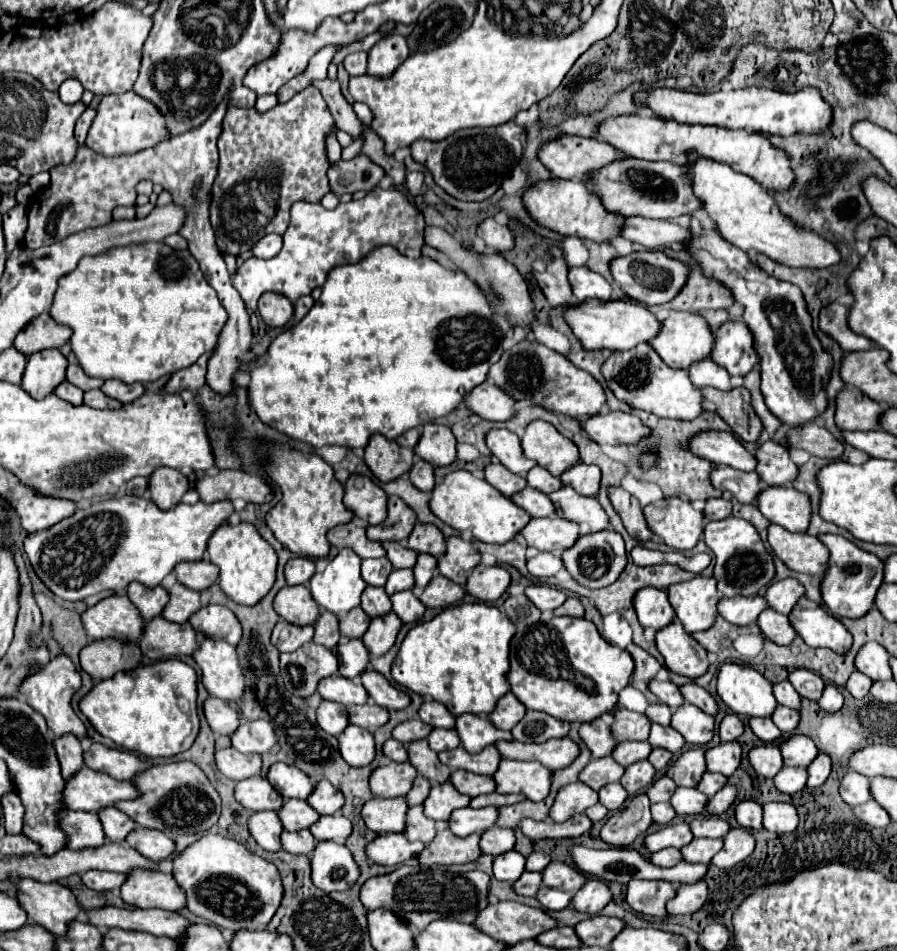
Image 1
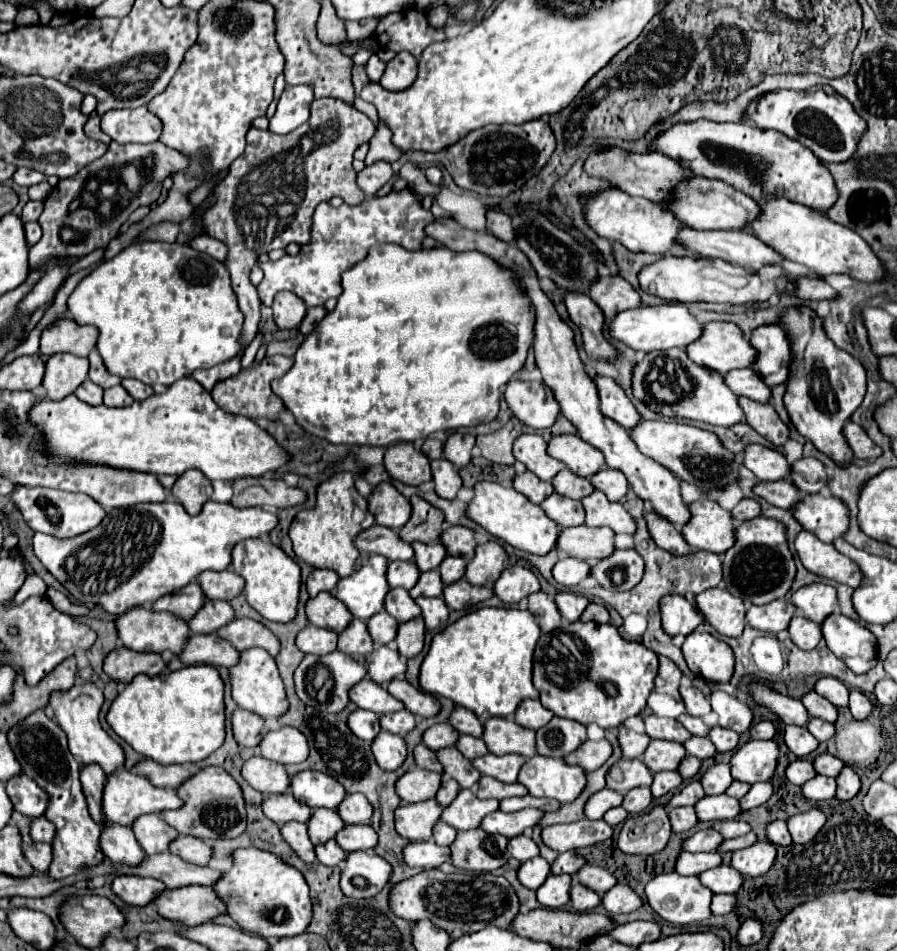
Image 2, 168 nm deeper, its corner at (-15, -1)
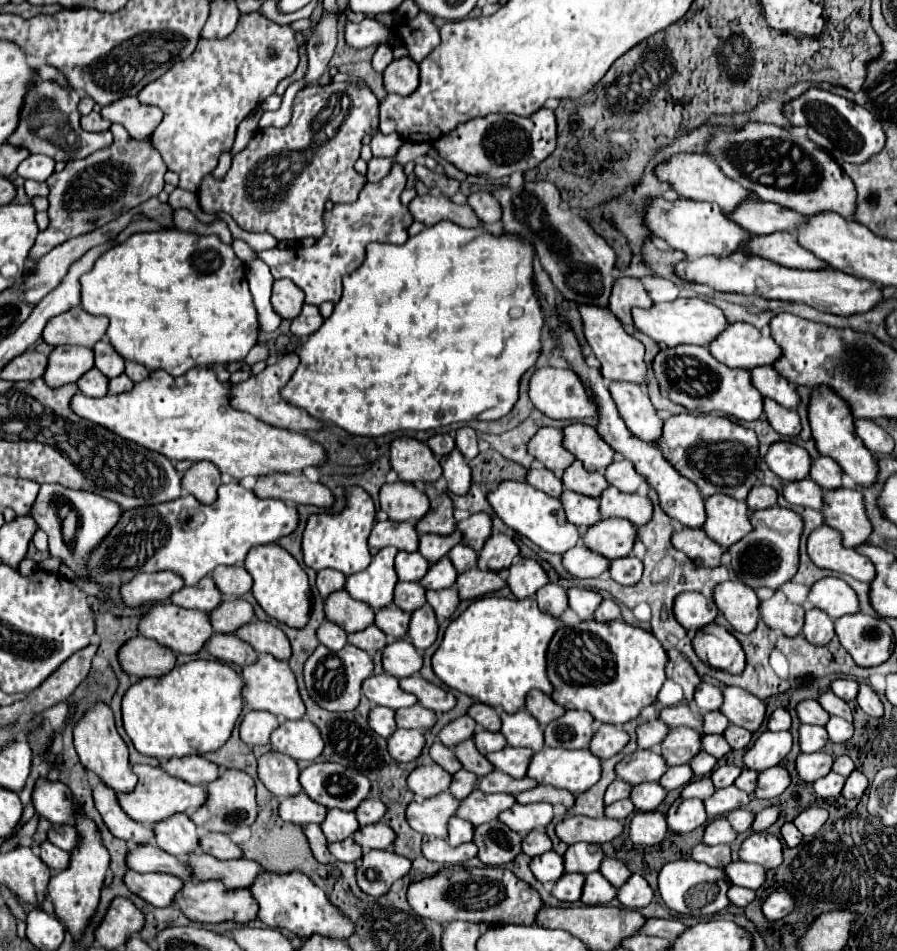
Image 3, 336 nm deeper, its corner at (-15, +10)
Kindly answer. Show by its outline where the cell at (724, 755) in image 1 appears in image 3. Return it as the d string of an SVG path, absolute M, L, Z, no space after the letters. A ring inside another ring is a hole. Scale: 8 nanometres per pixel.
M765 731L759 735L755 745L745 751L745 765L753 771L765 771L779 765L779 761L791 751L793 737L789 731Z

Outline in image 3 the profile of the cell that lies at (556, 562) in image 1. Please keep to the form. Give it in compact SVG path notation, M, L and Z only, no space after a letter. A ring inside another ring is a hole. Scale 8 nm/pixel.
M577 545L563 555L563 565L573 577L599 577L609 569L609 559Z

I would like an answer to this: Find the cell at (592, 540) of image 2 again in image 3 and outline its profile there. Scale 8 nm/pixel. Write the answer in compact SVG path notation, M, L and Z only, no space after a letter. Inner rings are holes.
M603 519L595 529L583 531L585 547L601 553L607 559L619 559L631 555L637 539L637 527L627 519Z

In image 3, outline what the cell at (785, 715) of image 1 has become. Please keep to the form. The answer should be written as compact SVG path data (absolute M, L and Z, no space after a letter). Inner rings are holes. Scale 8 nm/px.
M831 717L831 721L827 723L825 729L833 743L847 743L853 737L853 725L839 717Z

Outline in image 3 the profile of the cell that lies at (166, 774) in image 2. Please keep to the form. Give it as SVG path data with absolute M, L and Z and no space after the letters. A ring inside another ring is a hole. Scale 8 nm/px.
M191 755L191 757L185 757L185 759L161 761L161 767L167 773L171 773L171 775L175 775L175 777L191 783L191 785L207 785L207 783L215 781L219 777L219 773L221 773L219 765L207 761L201 755Z

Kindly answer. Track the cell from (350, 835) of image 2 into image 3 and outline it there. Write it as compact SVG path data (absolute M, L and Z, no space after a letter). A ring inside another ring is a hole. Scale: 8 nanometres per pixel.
M365 825L359 829L359 833L355 833L355 843L359 843L363 847L363 851L371 851L371 849L389 849L395 841L395 831L385 825Z

